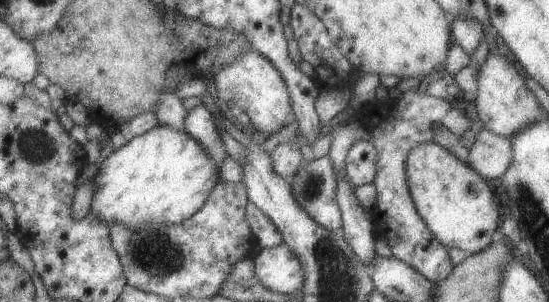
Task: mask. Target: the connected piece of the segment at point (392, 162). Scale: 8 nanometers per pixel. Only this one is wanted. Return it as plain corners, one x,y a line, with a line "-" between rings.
408,90
399,93
391,98
390,104
390,107
383,107
383,117
379,115
379,111
377,111
375,117
373,117
373,115
367,117
367,119
369,119
367,125
371,123
371,131
369,134
364,135
373,143
375,151
377,151
375,175
371,180
373,185
375,185
377,193
375,211
377,211
377,215
380,216
375,216
373,219
375,225
377,225
377,229
379,229
379,236
386,241
394,258
397,258
401,263
405,263
405,265
408,265
411,269
415,269
419,275
425,277
425,279
429,279
431,283
441,283
441,281
445,281
446,277
449,277
449,274
453,271
453,265
445,250
446,247
440,241
437,241
437,238
429,231
429,228
423,223
421,217
417,215
417,211
409,195
407,181
405,181
405,179
407,179
407,177
405,177
405,159
407,159
409,151
411,151
413,147
417,147
419,143
427,143
427,141
433,142
433,131
431,128
433,123
445,127
445,129
448,129
449,133
453,133
455,137
463,137
463,133
465,133
467,127
469,127
469,121
467,121
467,115
464,115
461,109
453,107
449,101
439,99
439,97
421,95
417,93
417,90

